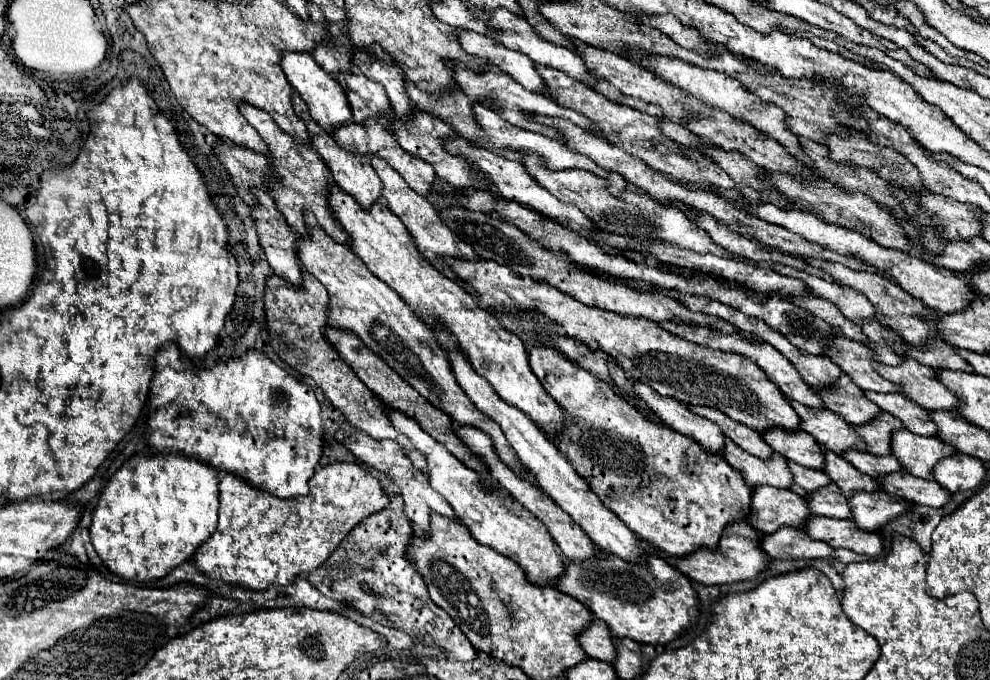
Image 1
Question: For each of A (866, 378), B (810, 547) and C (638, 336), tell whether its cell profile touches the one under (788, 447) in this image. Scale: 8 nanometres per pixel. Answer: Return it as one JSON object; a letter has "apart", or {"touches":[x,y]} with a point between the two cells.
{"A":"apart","B":"apart","C":{"touches":[781,429]}}

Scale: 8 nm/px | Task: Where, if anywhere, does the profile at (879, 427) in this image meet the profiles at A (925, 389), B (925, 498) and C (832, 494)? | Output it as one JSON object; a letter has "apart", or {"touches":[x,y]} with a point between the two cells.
{"A":"apart","B":"apart","C":"apart"}

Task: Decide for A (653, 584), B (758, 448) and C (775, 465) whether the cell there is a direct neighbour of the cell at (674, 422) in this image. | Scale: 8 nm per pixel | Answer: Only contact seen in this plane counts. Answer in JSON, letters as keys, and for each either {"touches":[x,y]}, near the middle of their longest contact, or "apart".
{"A":"apart","B":{"touches":[707,419]},"C":{"touches":[724,446]}}

